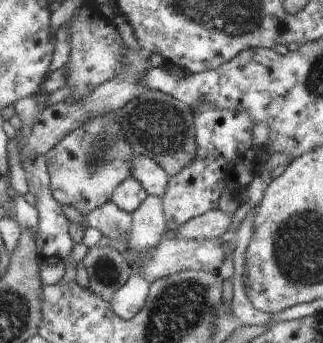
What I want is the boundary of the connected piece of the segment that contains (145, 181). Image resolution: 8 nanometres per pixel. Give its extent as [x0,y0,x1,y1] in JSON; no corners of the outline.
[129,154,169,198]

